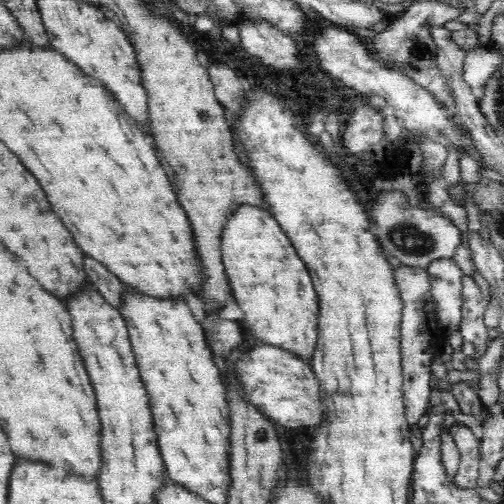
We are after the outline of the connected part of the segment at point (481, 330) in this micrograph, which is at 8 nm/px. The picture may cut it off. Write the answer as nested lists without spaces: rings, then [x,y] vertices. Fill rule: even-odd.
[[[470,275],[463,279],[463,307],[461,309],[461,324],[459,331],[465,342],[474,344],[474,354],[471,356],[473,364],[480,364],[480,358],[490,348],[490,334],[485,326],[484,314],[488,308],[488,301],[480,293],[478,285]]]

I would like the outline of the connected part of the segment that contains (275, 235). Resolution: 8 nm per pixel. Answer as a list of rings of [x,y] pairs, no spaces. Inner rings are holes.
[[[246,204],[232,214],[222,234],[222,262],[232,280],[234,296],[246,312],[246,324],[262,343],[311,364],[318,348],[320,298],[312,276],[278,220],[262,208]]]

